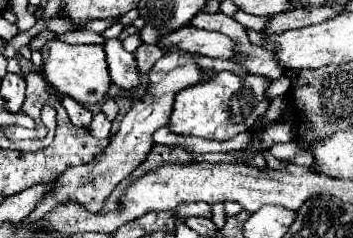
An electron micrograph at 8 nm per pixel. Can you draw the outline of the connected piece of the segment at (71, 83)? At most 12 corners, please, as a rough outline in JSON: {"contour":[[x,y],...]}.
{"contour":[[43,46],[43,76],[83,106],[103,102],[103,46]]}

